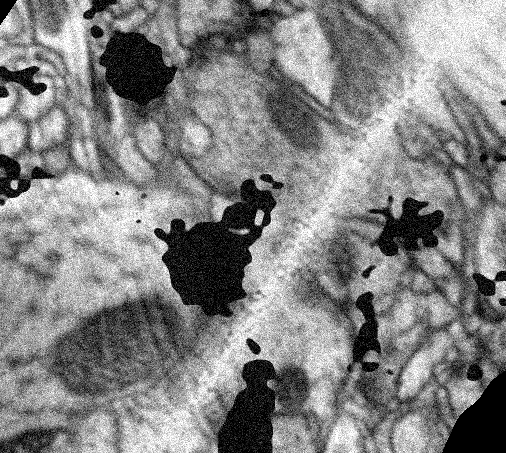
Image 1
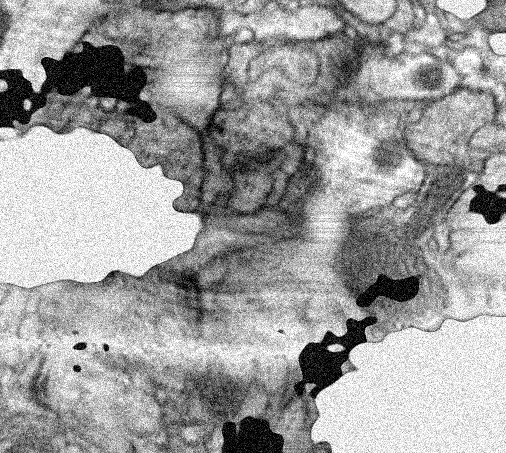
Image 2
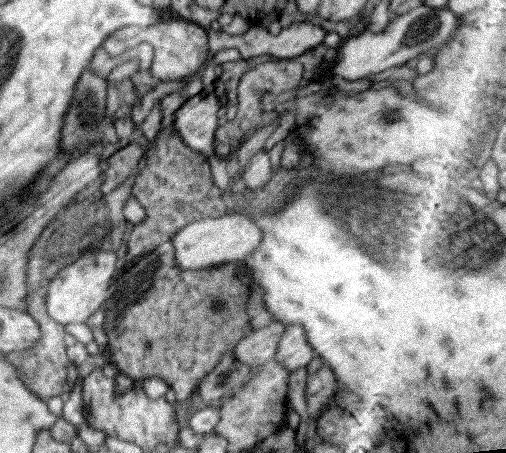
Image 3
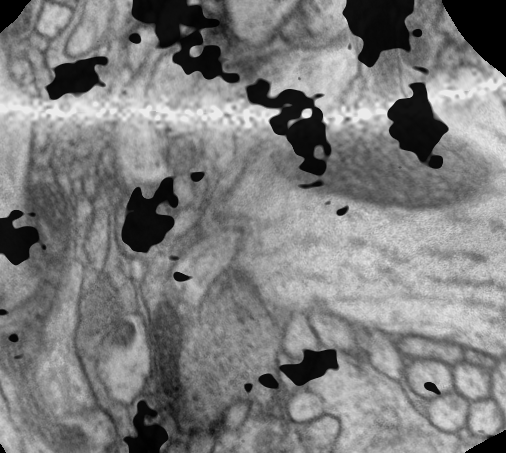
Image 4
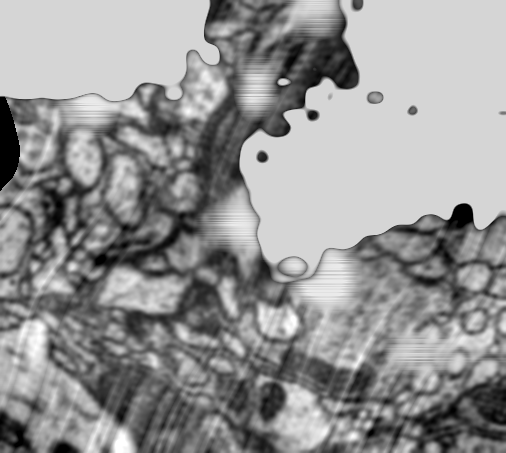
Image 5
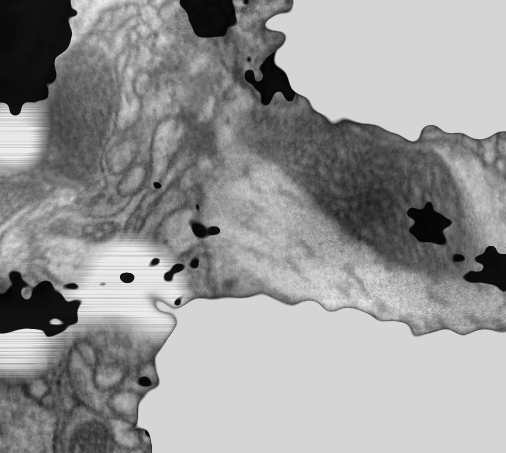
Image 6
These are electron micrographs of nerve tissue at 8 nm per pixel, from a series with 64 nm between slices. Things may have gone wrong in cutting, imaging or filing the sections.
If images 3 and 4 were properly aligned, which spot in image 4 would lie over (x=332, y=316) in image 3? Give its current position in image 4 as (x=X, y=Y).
(x=336, y=273)

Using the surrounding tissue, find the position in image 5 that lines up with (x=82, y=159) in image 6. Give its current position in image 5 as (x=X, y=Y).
(x=181, y=412)

